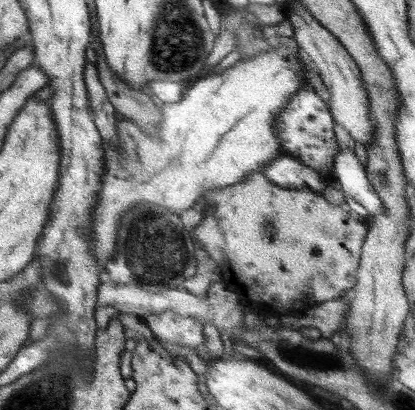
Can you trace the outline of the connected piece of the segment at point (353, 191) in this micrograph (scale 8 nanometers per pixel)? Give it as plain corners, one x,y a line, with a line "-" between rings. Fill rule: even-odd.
340,147
335,156
334,175
347,195
361,203
373,216
384,212
382,199
375,193
366,176
365,165
347,147

